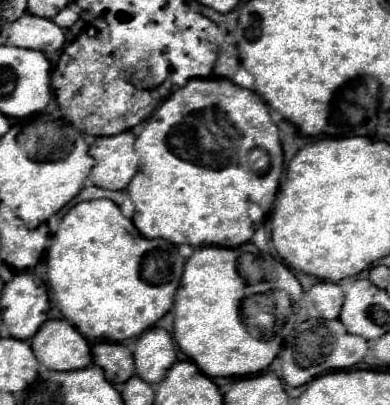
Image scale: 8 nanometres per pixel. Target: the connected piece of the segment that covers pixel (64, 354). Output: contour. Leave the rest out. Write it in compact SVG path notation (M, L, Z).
M45 320L31 348L39 364L49 370L69 372L91 364L91 348L69 320Z

